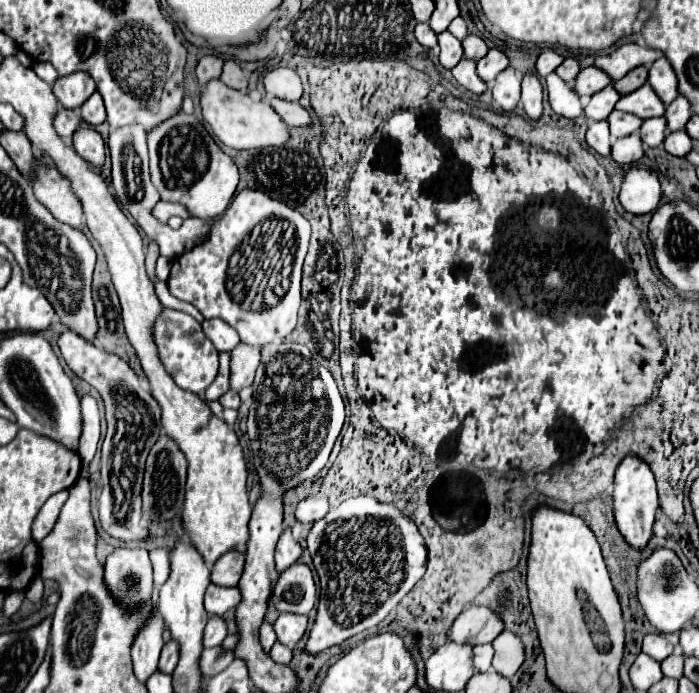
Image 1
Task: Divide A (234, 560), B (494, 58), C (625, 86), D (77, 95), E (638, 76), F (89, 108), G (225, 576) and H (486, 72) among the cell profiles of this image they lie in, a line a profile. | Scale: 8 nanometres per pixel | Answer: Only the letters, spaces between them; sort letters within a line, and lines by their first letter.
A G
B H
C E
D
F

